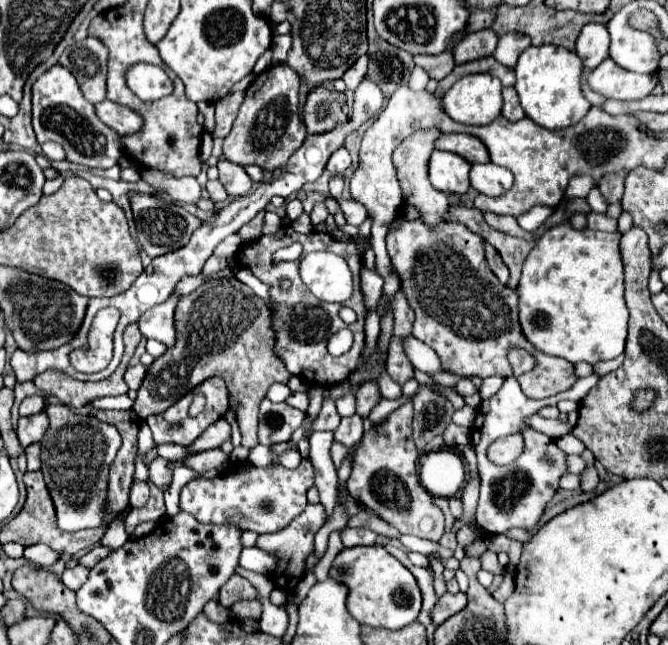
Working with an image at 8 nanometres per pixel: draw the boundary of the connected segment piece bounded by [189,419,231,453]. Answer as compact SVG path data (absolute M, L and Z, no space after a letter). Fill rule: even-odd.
M219 419L215 423L211 423L205 433L195 439L189 445L189 453L201 453L201 451L209 451L209 449L217 449L221 447L227 439L231 437L231 425L227 419Z

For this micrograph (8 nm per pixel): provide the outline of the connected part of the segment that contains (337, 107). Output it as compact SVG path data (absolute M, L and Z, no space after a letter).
M315 87L303 109L303 123L307 125L307 133L325 133L333 129L337 123L345 121L341 107L347 103L343 91L329 91L325 87Z

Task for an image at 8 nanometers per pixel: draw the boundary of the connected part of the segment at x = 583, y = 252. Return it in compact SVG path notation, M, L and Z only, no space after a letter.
M569 221L551 227L529 253L523 275L517 285L519 295L519 321L525 339L539 351L563 357L569 363L587 361L597 363L615 359L625 349L627 337L627 307L625 307L625 271L619 253L619 233L603 233L591 229L575 229Z

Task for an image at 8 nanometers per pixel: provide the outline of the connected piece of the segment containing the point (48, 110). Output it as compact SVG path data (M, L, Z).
M53 65L33 83L33 129L41 145L47 141L63 145L67 161L71 163L109 169L117 165L123 155L117 143L119 135L97 119L95 107L83 99L73 73L61 65Z

